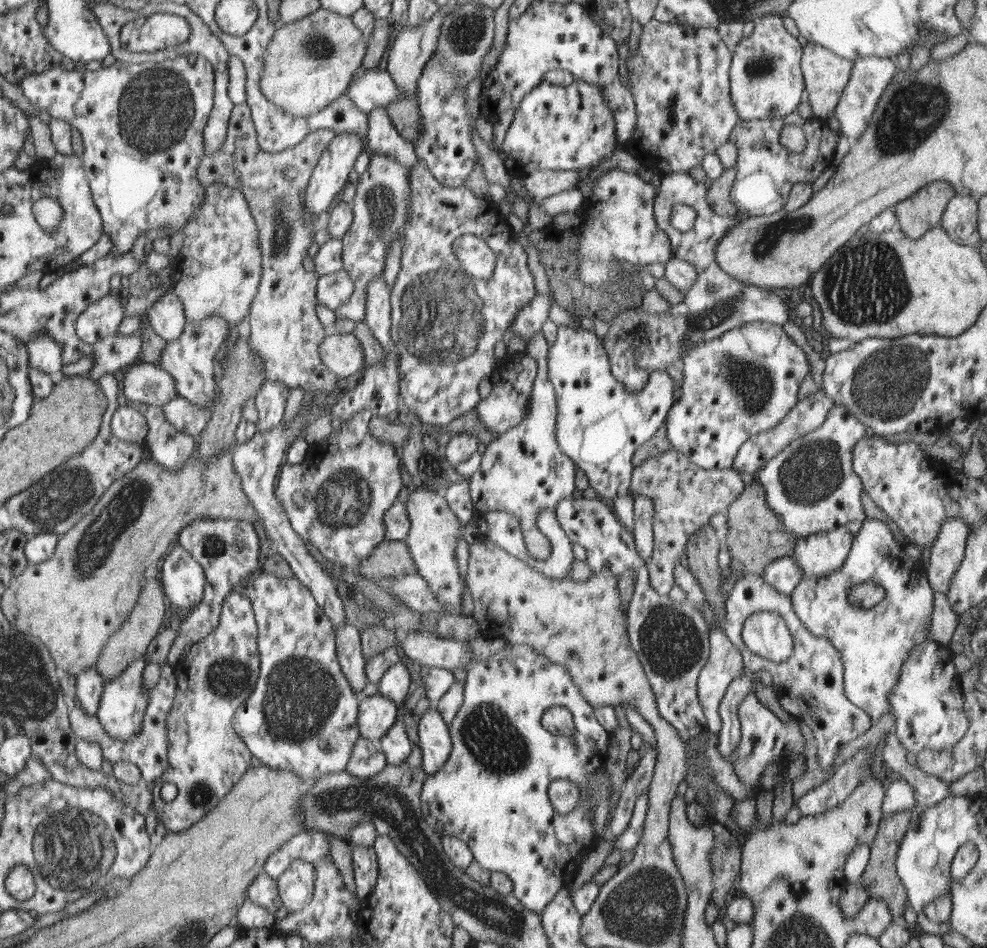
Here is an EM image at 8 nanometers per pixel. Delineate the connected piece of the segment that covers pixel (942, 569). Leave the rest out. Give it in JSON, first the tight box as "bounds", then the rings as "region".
{"bounds":[924,518,968,596],"region":[[[949,518],[940,525],[932,545],[930,563],[924,571],[933,591],[948,596],[950,579],[964,559],[968,532],[964,518]]]}

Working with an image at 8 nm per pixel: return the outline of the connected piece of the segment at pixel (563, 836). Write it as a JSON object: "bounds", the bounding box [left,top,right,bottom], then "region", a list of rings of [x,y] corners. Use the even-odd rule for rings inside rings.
{"bounds":[420,643,608,914],"region":[[[506,643],[505,646],[497,653],[485,657],[484,659],[474,660],[467,668],[467,676],[464,687],[463,706],[458,710],[456,717],[452,720],[451,736],[455,742],[455,748],[452,750],[451,757],[438,773],[428,776],[423,783],[422,793],[420,794],[420,806],[422,807],[423,818],[435,828],[441,837],[451,836],[463,840],[472,852],[474,861],[488,871],[500,872],[507,874],[514,882],[512,896],[519,898],[528,910],[541,914],[545,906],[556,897],[558,890],[564,886],[566,882],[566,866],[570,866],[572,862],[582,860],[592,852],[594,848],[594,804],[596,804],[596,789],[593,775],[605,764],[608,757],[608,732],[598,724],[598,720],[594,718],[594,710],[591,703],[584,698],[584,694],[580,691],[580,687],[576,682],[572,681],[572,676],[568,673],[566,667],[553,663],[551,659],[542,653],[538,653],[534,647],[528,644],[512,644]],[[560,706],[568,708],[573,715],[574,730],[571,736],[557,736],[547,732],[542,727],[541,719],[546,710]],[[559,779],[567,779],[578,784],[580,792],[587,793],[587,799],[582,800],[580,806],[576,806],[574,811],[566,815],[562,815],[556,811],[552,805],[549,790],[551,783]]]}

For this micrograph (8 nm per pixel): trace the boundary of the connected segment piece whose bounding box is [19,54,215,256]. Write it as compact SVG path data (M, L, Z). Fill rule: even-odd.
M182 54L175 58L168 58L164 61L166 70L174 70L174 76L178 76L186 88L188 94L194 102L192 110L194 116L188 120L188 128L184 132L184 138L178 140L178 144L162 150L148 154L148 162L144 162L144 154L138 152L134 146L130 146L122 134L120 134L120 110L118 102L124 92L124 88L130 84L133 77L135 65L126 62L116 62L110 66L100 67L94 71L80 72L75 69L67 70L64 66L54 66L50 70L34 72L28 74L19 83L24 95L34 107L44 108L54 119L60 119L71 123L71 126L80 131L83 140L84 153L83 165L86 167L87 180L91 185L91 192L94 194L94 201L99 207L102 215L104 234L110 236L115 245L108 256L123 256L130 253L133 243L142 232L151 229L158 229L166 226L170 231L184 230L188 222L194 218L200 206L204 203L204 186L200 183L197 171L204 157L204 130L207 126L208 118L214 109L214 74L212 63L200 54Z

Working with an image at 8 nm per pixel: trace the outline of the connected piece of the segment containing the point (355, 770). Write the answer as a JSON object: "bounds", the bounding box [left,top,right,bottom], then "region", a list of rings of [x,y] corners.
{"bounds":[346,738,387,779],"region":[[[360,738],[352,750],[352,759],[346,772],[358,778],[368,779],[383,773],[387,765],[387,758],[380,745],[366,738]]]}

